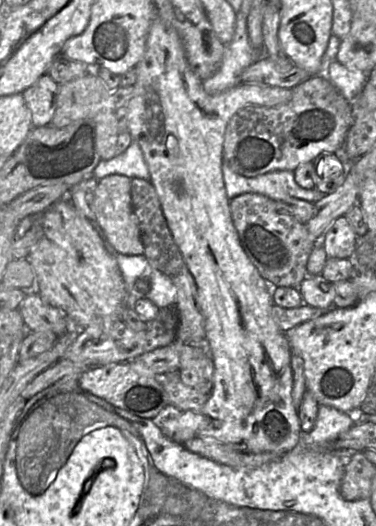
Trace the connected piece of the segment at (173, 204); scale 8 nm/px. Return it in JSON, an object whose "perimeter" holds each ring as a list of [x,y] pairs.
{"perimeter":[[[157,17],[136,70],[134,93],[126,106],[128,132],[142,149],[150,182],[155,187],[168,227],[196,282],[198,303],[205,320],[206,342],[214,363],[213,388],[201,409],[180,411],[168,405],[153,419],[158,421],[169,439],[179,444],[195,437],[206,437],[224,444],[244,444],[253,452],[286,454],[297,445],[302,434],[292,398],[291,348],[272,314],[268,282],[248,257],[234,226],[222,164],[225,132],[231,117],[249,104],[266,107],[286,104],[292,98],[292,89],[245,82],[220,93],[207,93],[203,81],[188,63],[178,32]]]}

